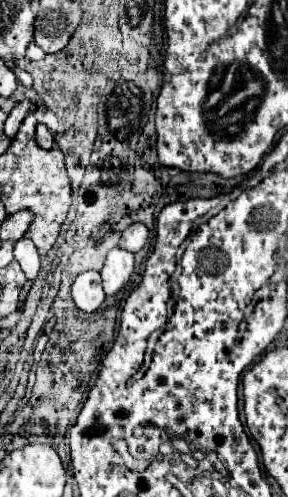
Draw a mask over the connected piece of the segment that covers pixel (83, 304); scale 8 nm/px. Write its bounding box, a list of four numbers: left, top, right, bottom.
[72,270,106,312]

